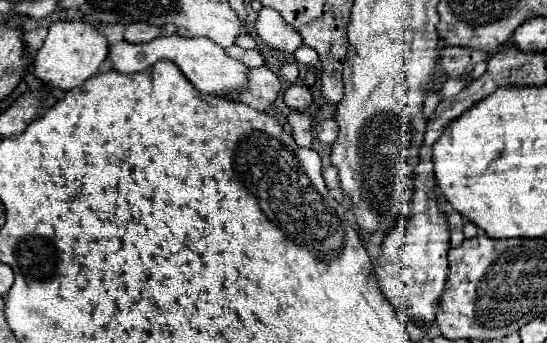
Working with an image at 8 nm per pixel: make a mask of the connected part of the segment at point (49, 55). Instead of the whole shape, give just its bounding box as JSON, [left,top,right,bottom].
[34,19,108,91]

